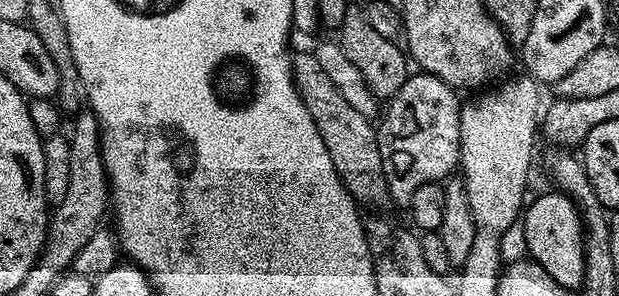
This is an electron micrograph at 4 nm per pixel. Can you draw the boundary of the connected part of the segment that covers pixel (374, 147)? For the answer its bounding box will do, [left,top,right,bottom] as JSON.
[292,52,390,206]

